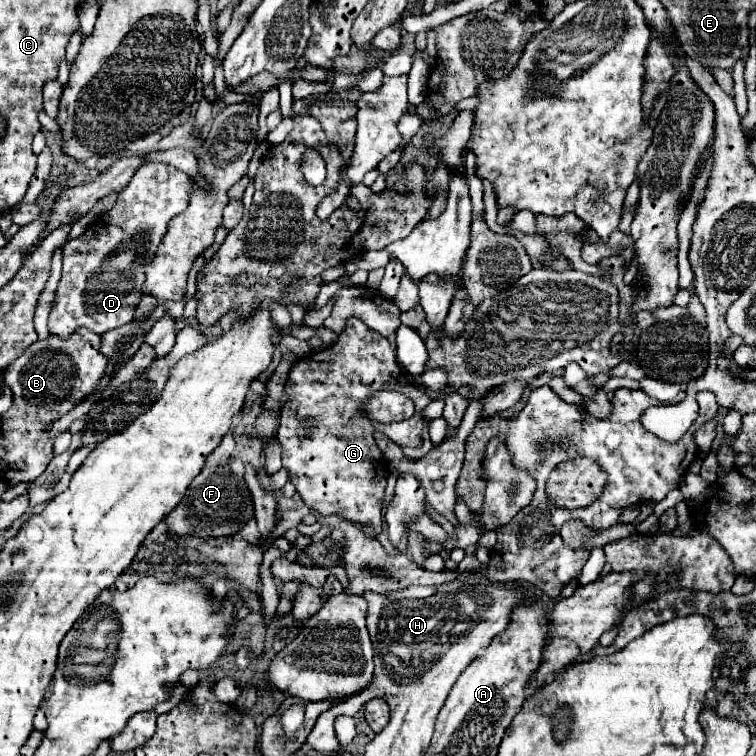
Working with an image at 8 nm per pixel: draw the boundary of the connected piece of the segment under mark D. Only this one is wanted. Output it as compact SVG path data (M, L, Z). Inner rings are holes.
M145 163L143 167L139 167L129 185L119 193L113 209L97 219L95 225L91 225L81 237L67 241L63 251L63 277L59 281L53 309L49 315L49 331L57 337L69 337L71 333L75 333L75 329L87 327L101 335L105 331L131 323L135 317L135 305L139 305L141 287L145 283L145 265L151 263L151 257L155 257L155 249L163 241L171 217L177 217L187 209L189 195L191 177L187 173L165 163ZM137 235L145 235L145 239L137 243ZM125 253L127 257L133 257L133 261L121 261L119 255Z

